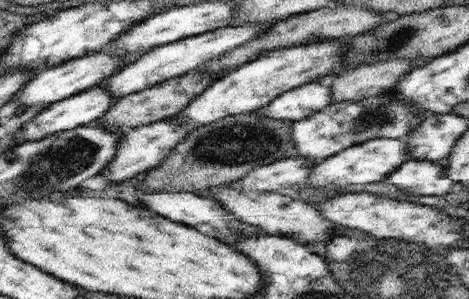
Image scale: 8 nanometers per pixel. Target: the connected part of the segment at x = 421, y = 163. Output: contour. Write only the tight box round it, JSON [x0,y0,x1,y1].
[387,159,450,195]

